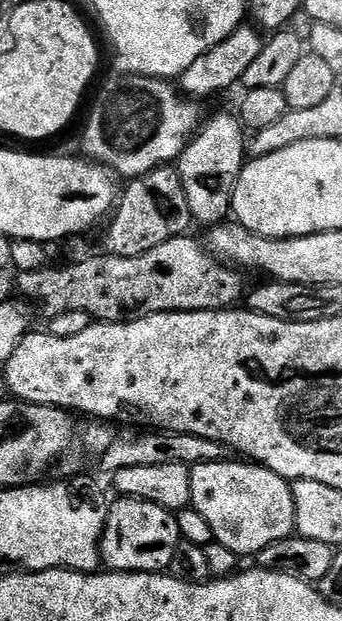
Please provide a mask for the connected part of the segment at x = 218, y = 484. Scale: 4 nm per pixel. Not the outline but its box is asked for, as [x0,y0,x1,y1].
[191,461,295,557]

